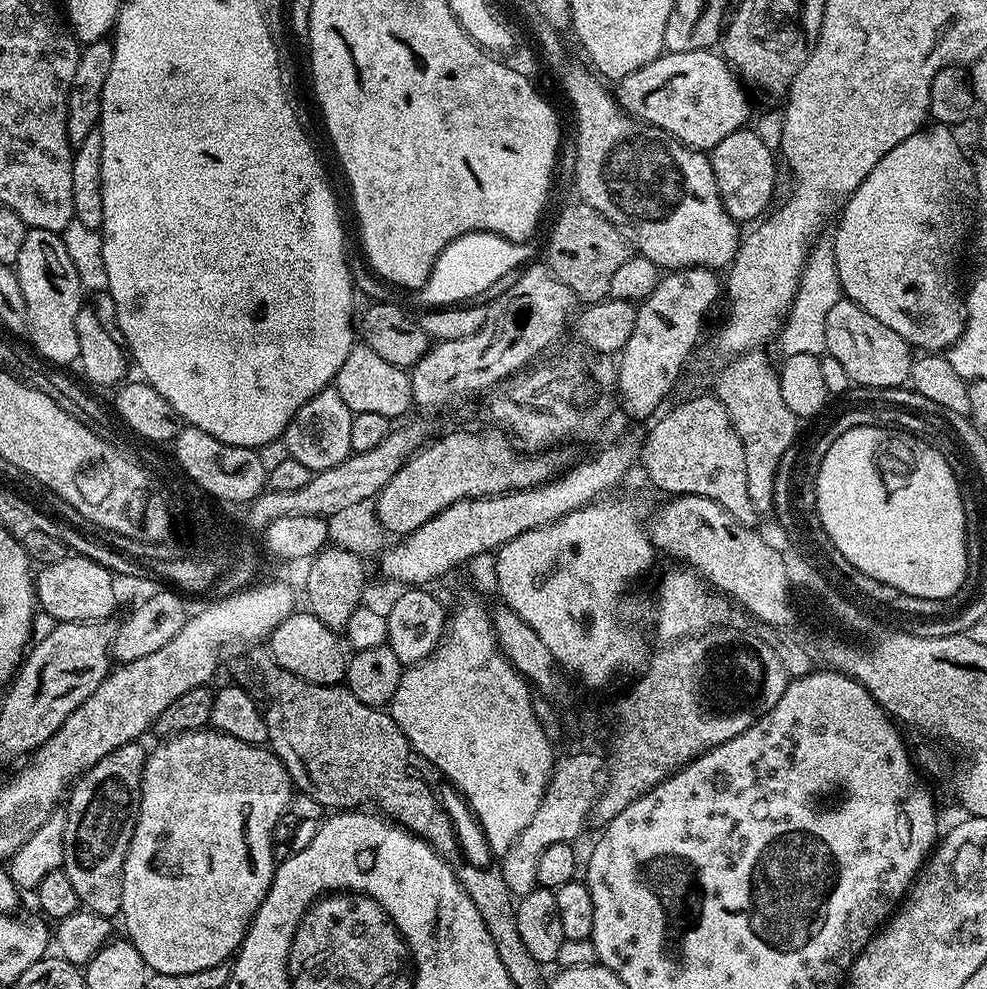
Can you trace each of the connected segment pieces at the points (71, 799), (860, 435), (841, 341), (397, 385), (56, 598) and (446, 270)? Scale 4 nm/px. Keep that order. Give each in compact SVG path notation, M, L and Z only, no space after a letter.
M133 742L126 746L118 746L106 758L102 758L93 768L88 769L71 785L67 793L68 812L64 817L64 867L66 878L78 893L81 905L87 911L116 918L120 916L122 906L122 874L124 873L124 859L130 846L130 838L136 829L136 815L140 809L140 783L144 773L146 748L143 743Z
M863 426L850 430L838 437L832 446L819 457L816 470L816 512L820 516L822 526L830 538L832 545L841 552L862 574L870 574L870 578L878 578L886 586L894 586L906 595L922 599L950 599L960 588L965 586L968 580L968 548L967 528L964 517L963 498L959 492L959 484L955 480L954 471L947 464L946 458L940 452L939 447L931 448L923 444L916 436L908 432L895 432L892 428L876 428L877 426Z
M841 298L834 310L826 314L826 346L827 355L842 362L853 385L889 390L899 389L909 383L914 359L913 349L901 336L894 334L890 326L882 326L878 318L862 310L862 306L858 306L853 300Z
M362 342L353 343L350 354L346 354L346 362L338 370L334 381L338 394L342 394L342 402L354 414L382 414L389 418L404 416L408 407L413 407L412 377L405 369L394 366L394 362L386 362L379 354L374 354L370 346Z
M69 554L62 562L45 564L35 573L36 603L39 611L50 614L57 622L87 620L104 622L116 608L113 573L90 557Z
M471 232L460 236L450 242L446 250L442 250L430 278L423 288L419 289L418 296L421 296L428 306L456 306L461 302L480 298L487 288L494 287L503 276L511 277L517 269L527 265L533 259L532 246L528 242L495 236L492 232Z

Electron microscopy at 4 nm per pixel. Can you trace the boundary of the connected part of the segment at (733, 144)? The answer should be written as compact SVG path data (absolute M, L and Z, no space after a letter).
M745 126L734 130L734 134L726 134L726 138L710 150L710 159L726 214L737 222L759 221L769 211L772 195L776 192L778 156L773 145L762 142L755 130Z

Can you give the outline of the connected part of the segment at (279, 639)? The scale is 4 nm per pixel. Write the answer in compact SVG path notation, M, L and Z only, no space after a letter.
M293 610L286 619L278 622L266 641L266 647L282 670L290 670L290 674L298 674L298 678L311 684L339 685L344 679L348 662L345 645L341 637L339 640L336 636L339 636L337 629L322 622L313 612Z

